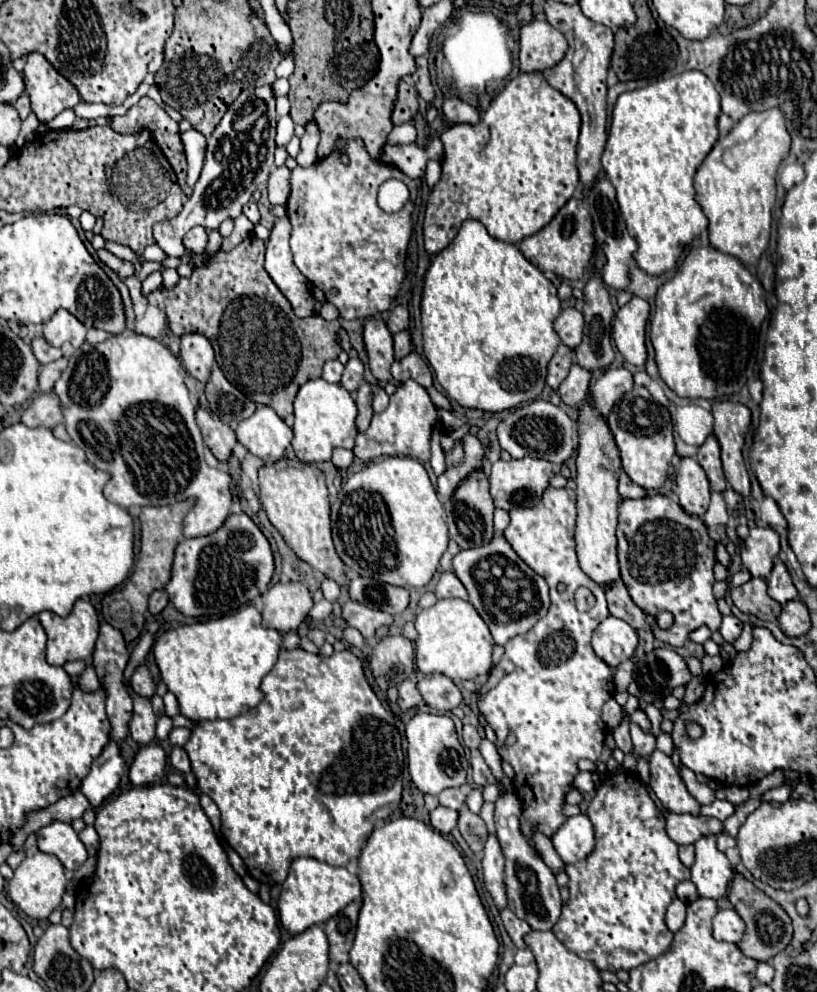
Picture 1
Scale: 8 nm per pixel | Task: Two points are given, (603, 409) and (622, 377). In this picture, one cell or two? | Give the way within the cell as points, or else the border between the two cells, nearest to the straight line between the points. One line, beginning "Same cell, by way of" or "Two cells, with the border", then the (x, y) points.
Same cell, by way of (604, 387)

